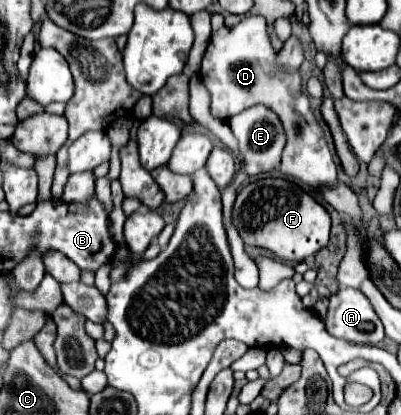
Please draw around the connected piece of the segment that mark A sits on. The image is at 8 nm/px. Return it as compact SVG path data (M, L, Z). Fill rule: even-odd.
M341 287L331 295L325 325L331 335L351 343L377 345L385 339L383 323L359 289Z

